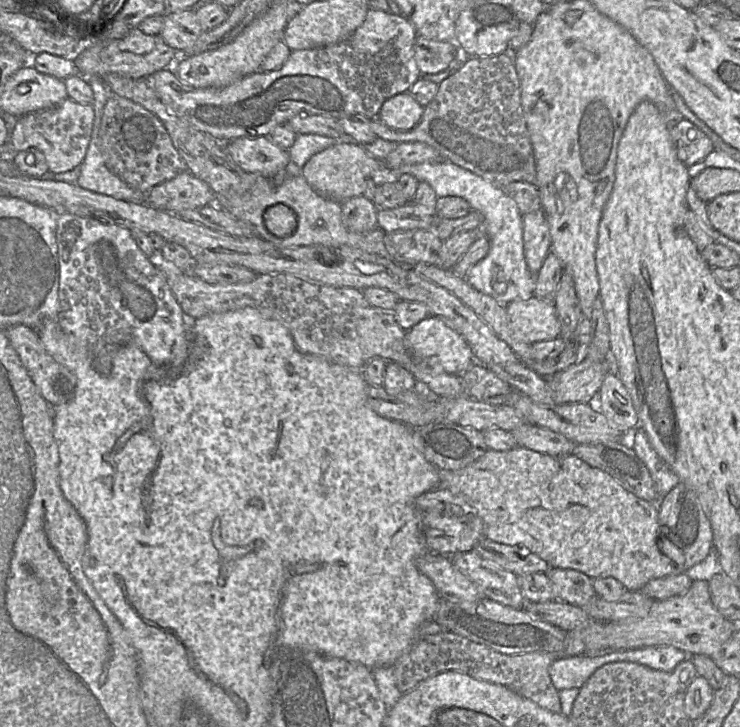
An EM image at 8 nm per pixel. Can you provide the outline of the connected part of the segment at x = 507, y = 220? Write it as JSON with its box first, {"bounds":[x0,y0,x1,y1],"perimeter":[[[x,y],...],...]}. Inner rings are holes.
{"bounds":[393,160,536,305],"perimeter":[[[446,160],[413,165],[402,164],[393,171],[396,171],[399,178],[402,174],[411,174],[419,182],[427,182],[437,197],[461,197],[469,203],[471,210],[477,210],[483,214],[483,223],[476,230],[479,234],[484,234],[489,238],[490,250],[468,271],[466,279],[472,287],[493,297],[502,305],[534,296],[536,275],[529,270],[525,259],[523,215],[511,197],[482,177]]]}

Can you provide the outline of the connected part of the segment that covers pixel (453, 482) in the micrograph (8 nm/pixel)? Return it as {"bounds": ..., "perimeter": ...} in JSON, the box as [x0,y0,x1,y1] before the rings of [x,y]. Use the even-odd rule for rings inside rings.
{"bounds":[438,446,723,591],"perimeter":[[[517,446],[508,451],[496,451],[489,449],[479,459],[464,468],[454,471],[439,470],[439,476],[440,481],[438,487],[447,488],[451,492],[461,495],[477,510],[478,515],[483,522],[483,534],[485,538],[501,544],[524,546],[532,553],[546,561],[549,565],[551,565],[551,567],[577,570],[583,572],[592,579],[613,577],[621,582],[625,588],[630,591],[640,591],[650,580],[664,576],[686,572],[692,581],[709,581],[715,574],[723,572],[717,553],[713,547],[710,548],[707,557],[703,561],[687,570],[685,570],[683,566],[683,553],[679,552],[677,553],[675,559],[670,559],[659,548],[659,538],[663,536],[663,534],[661,534],[661,527],[658,520],[659,508],[657,503],[648,502],[635,496],[619,484],[611,475],[599,468],[590,466],[588,463],[573,454],[553,457],[521,446]]]}

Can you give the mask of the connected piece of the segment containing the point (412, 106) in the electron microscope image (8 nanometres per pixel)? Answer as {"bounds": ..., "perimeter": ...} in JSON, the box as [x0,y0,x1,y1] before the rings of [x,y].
{"bounds":[377,92,424,131],"perimeter":[[[404,92],[387,99],[377,117],[390,128],[409,131],[420,122],[423,113],[424,107]]]}

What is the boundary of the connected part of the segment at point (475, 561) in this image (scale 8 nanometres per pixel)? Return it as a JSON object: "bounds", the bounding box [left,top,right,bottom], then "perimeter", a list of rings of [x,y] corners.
{"bounds":[447,550,526,609],"perimeter":[[[473,550],[447,557],[473,581],[483,597],[515,609],[524,608],[526,600],[518,577],[512,572],[497,567]]]}

